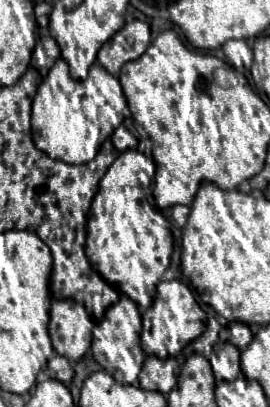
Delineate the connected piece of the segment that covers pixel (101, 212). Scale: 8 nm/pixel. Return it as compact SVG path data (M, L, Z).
M136 149L127 150L110 165L106 175L99 183L99 189L92 201L92 209L88 213L88 229L90 237L86 237L86 257L90 265L110 283L118 285L121 293L128 295L140 309L148 309L156 295L156 285L160 283L166 267L170 265L172 255L171 224L162 211L152 206L144 199L144 191L139 178L152 178L156 165L151 157L144 155Z

